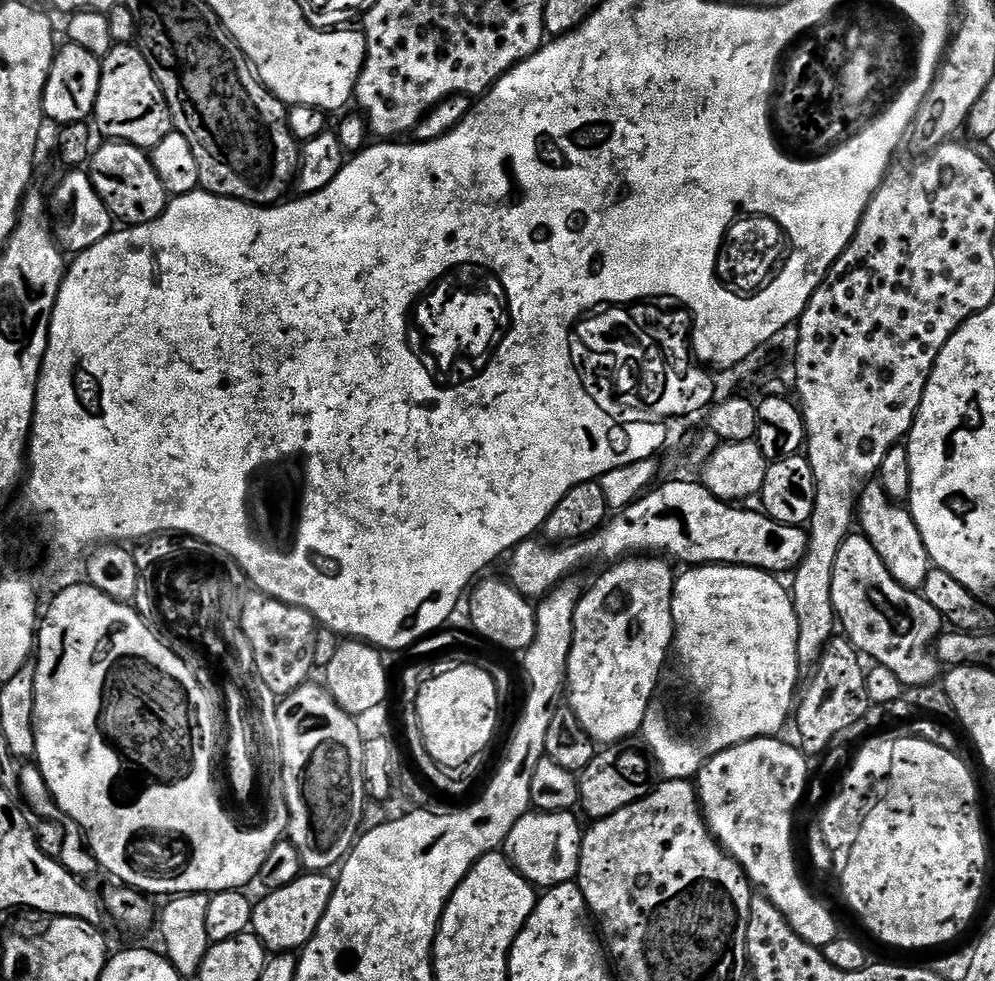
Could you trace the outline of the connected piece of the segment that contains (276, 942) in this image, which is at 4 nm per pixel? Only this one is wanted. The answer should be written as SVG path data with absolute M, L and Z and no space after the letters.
M323 872L302 874L290 886L265 891L261 900L255 901L252 909L251 931L272 954L296 954L316 937L318 922L330 906L330 898L336 889L336 880Z

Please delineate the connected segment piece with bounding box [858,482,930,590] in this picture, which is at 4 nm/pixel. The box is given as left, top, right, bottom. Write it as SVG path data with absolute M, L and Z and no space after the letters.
M869 483L858 497L858 528L874 546L874 550L878 550L878 558L882 558L882 562L886 562L886 570L890 570L890 574L899 584L913 590L923 589L930 561L926 546L922 542L922 534L918 534L918 526L912 521L912 513L908 511L907 507L901 506L897 501L889 498L887 490L880 487L879 483Z

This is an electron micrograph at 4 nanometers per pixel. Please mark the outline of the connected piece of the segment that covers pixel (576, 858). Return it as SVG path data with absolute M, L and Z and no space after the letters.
M530 810L510 830L502 848L508 861L537 889L547 890L559 884L571 884L576 880L580 865L580 838L582 824L567 812L537 812Z

